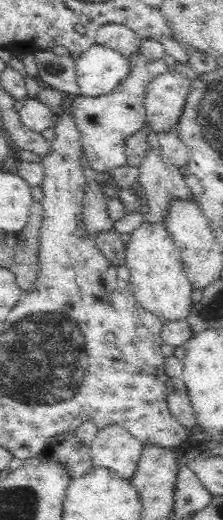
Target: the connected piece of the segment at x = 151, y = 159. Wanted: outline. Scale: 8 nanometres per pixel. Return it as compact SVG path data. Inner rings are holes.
M153 130L146 135L148 149L137 167L137 183L145 191L148 207L142 222L148 223L162 222L164 215L168 213L168 201L172 197L196 199L186 186L179 168L164 158L159 135L160 133Z

